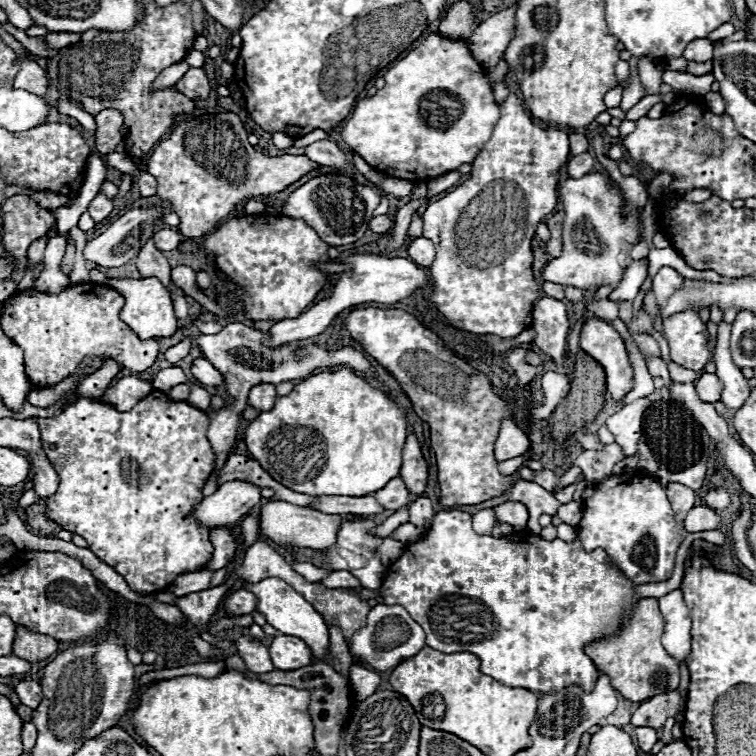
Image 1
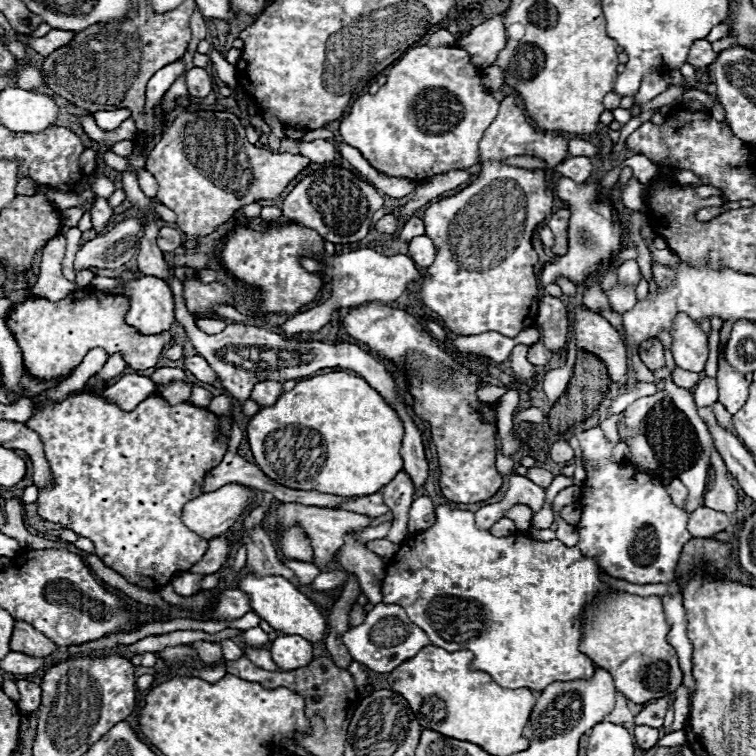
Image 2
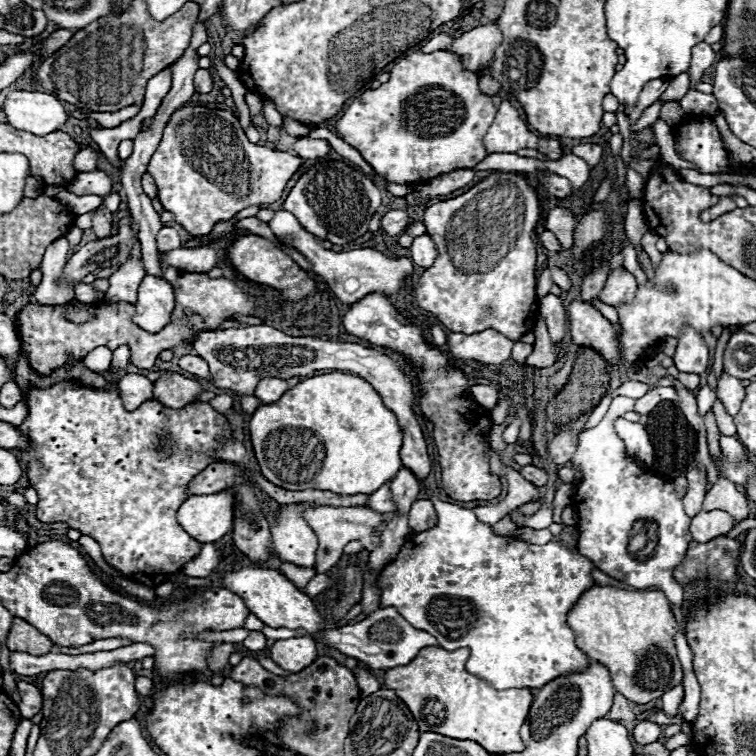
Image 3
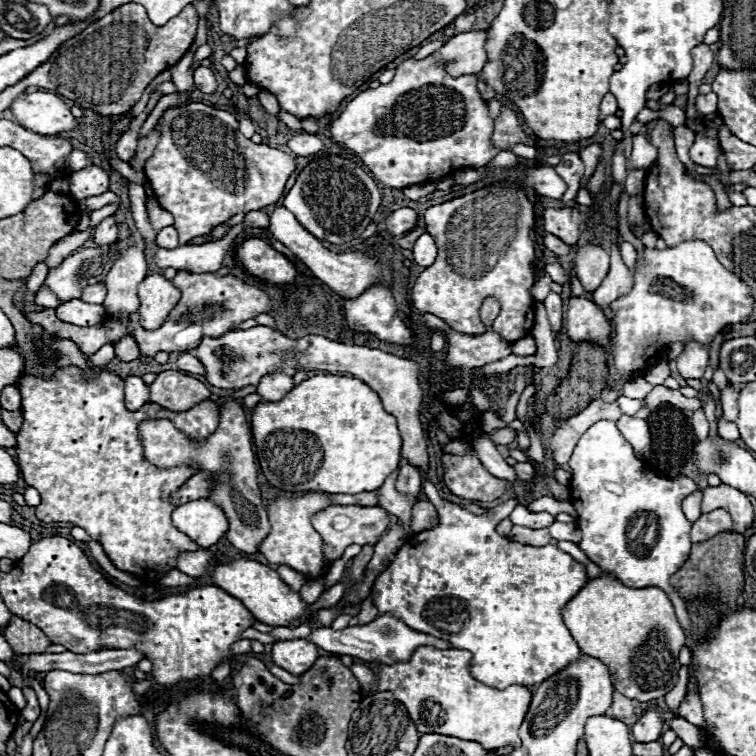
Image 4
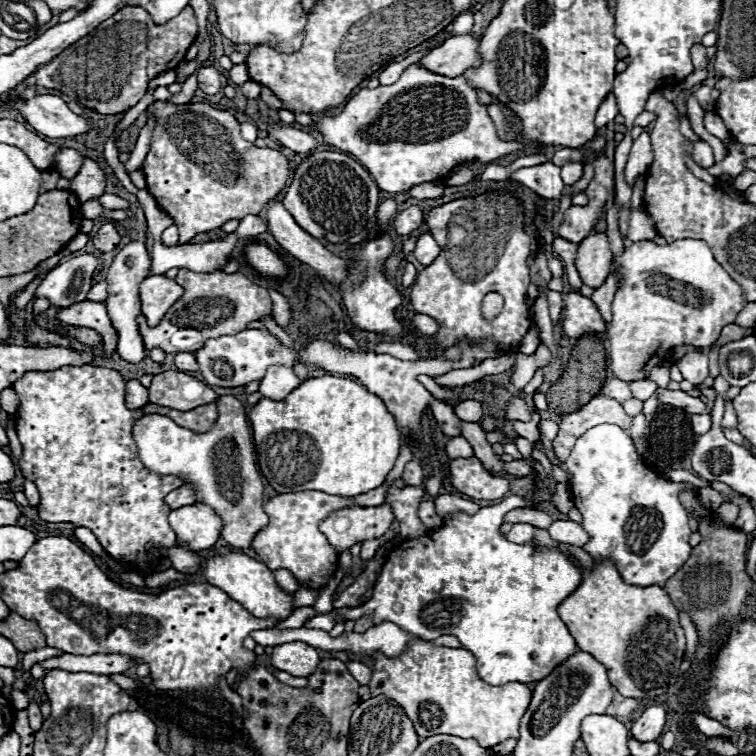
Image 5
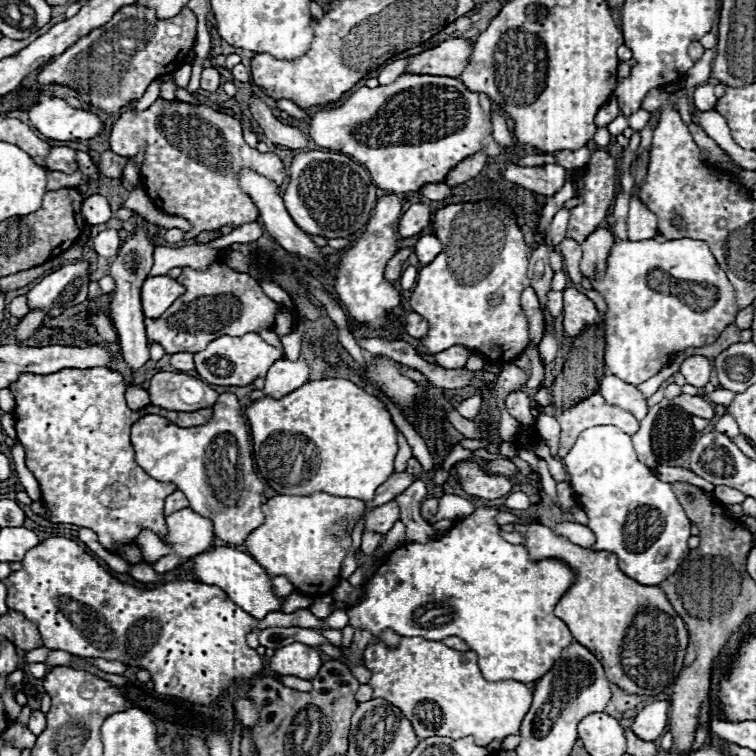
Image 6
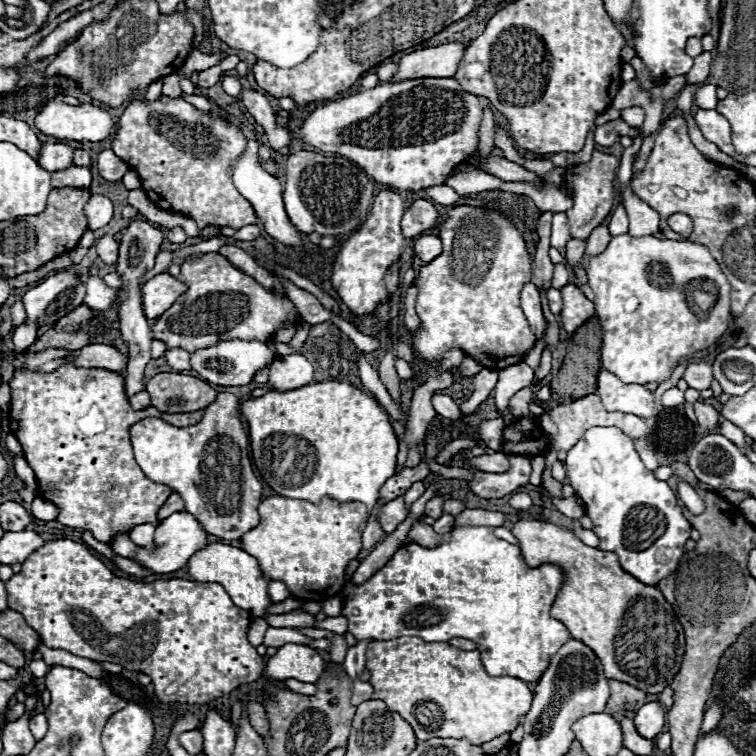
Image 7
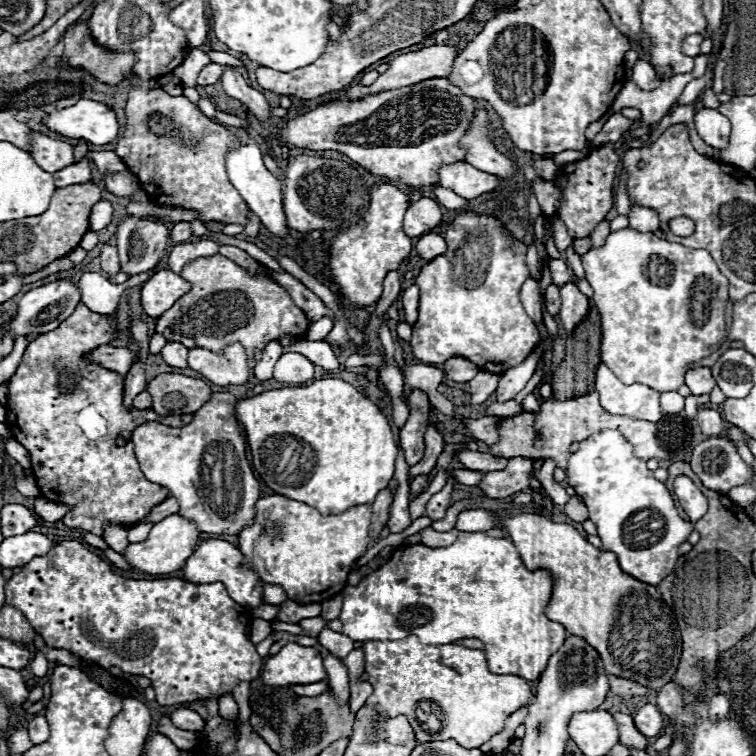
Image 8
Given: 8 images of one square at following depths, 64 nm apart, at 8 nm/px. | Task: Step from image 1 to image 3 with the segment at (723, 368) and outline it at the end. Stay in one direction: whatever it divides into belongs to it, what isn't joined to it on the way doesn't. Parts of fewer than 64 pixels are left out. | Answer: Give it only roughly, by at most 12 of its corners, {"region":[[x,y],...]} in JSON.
{"region":[[722,372],[718,398],[726,412],[736,416],[744,398],[744,386],[738,378]]}

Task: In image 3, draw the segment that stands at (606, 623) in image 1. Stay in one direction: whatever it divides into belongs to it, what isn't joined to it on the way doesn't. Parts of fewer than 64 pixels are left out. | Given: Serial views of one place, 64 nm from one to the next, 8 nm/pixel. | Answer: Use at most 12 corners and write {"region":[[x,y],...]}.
{"region":[[434,502],[378,576],[498,690],[584,670],[594,580],[558,542]]}

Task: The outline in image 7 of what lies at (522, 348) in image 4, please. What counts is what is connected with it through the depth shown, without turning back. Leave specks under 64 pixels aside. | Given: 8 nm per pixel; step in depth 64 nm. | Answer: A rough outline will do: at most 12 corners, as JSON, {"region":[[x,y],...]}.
{"region":[[528,282],[522,288],[522,310],[532,332],[542,338],[546,320],[540,292]]}

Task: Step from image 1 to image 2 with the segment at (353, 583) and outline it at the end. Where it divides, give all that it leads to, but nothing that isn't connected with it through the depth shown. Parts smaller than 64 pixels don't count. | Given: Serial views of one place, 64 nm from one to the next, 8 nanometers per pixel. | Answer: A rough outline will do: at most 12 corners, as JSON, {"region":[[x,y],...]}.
{"region":[[322,572],[310,586],[322,590],[338,588],[348,580],[346,572]]}

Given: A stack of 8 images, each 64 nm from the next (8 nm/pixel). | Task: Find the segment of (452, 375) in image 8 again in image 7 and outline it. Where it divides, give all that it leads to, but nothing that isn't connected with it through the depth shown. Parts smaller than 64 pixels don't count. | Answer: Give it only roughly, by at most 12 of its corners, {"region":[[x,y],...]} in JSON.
{"region":[[465,357],[451,372],[469,378],[484,367],[470,357]]}

